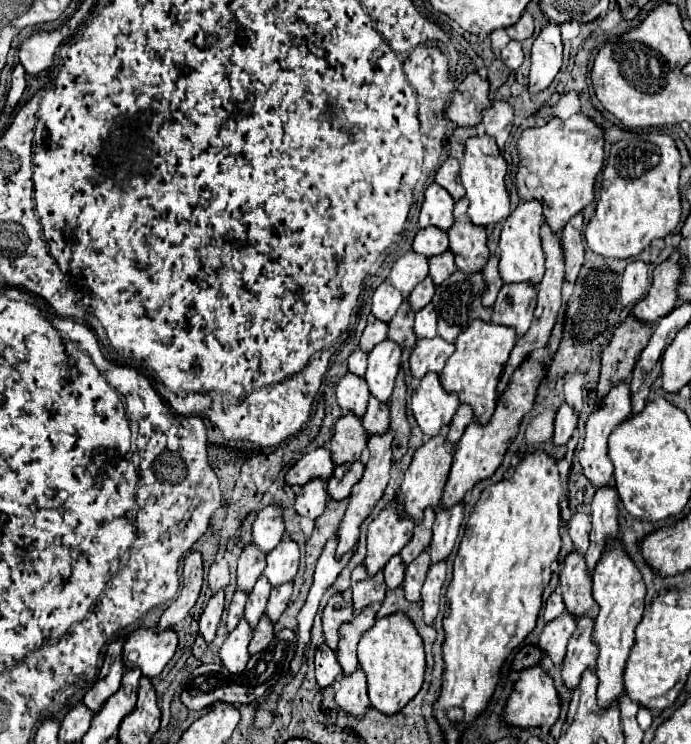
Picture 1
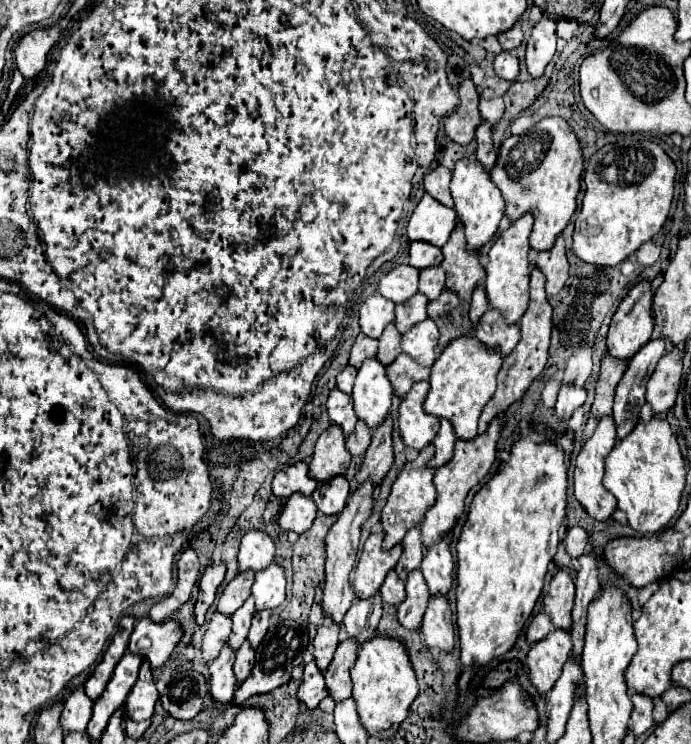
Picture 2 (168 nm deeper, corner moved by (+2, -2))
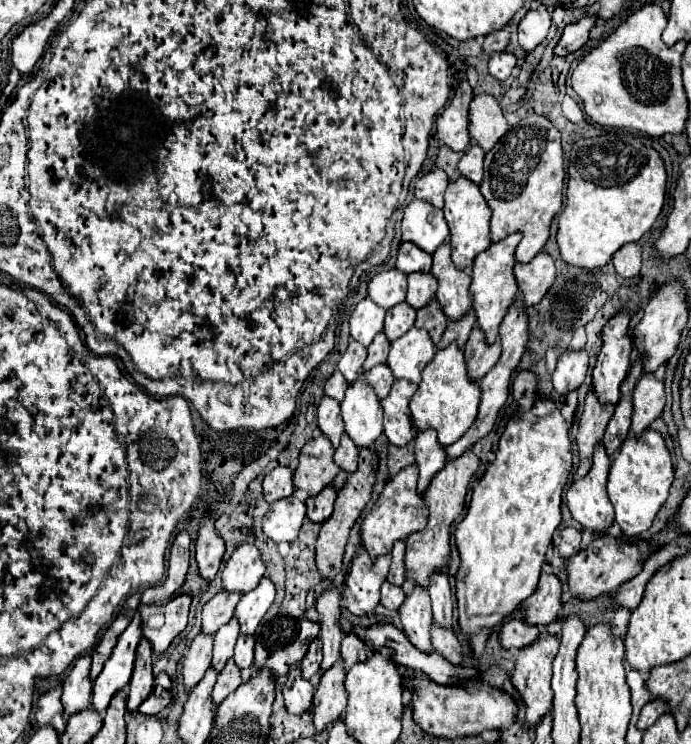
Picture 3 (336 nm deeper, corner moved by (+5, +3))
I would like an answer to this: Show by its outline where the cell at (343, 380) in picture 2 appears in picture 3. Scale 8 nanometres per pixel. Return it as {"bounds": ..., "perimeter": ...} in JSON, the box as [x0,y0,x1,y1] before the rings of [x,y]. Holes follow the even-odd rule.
{"bounds":[325,371,347,401],"perimeter":[[[335,371],[335,373],[327,379],[325,395],[333,397],[333,399],[337,399],[337,401],[343,401],[345,389],[347,389],[347,381],[345,381],[345,377],[341,377],[341,371]]]}

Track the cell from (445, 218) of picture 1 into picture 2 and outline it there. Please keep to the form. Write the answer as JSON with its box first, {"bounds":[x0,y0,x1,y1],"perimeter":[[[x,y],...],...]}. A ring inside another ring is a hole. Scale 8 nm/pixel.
{"bounds":[408,194,456,248],"perimeter":[[[424,194],[408,222],[408,238],[442,248],[456,226],[456,212]]]}

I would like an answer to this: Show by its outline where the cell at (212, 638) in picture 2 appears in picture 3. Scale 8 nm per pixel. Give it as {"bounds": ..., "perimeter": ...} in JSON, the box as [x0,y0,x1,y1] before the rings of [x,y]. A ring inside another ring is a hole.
{"bounds":[183,633,213,689],"perimeter":[[[205,633],[195,635],[185,661],[183,661],[183,677],[185,677],[185,687],[193,689],[197,681],[203,679],[205,671],[211,665],[211,651],[213,651],[213,635],[205,637]]]}

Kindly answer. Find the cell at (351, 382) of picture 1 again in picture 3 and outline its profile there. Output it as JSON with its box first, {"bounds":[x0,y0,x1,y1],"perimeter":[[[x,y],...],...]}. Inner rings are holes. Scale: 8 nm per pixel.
{"bounds":[317,397,345,447],"perimeter":[[[323,397],[317,407],[317,421],[321,431],[331,439],[333,447],[339,445],[339,437],[343,435],[345,427],[341,425],[341,413],[339,403],[333,401],[333,397]]]}

